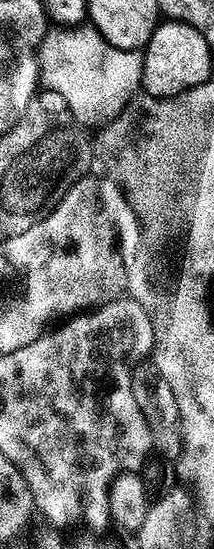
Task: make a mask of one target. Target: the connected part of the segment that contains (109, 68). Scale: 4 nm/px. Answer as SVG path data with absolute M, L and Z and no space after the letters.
M89 24L50 29L35 50L40 85L51 92L59 92L59 96L67 100L74 118L85 128L104 126L138 97L144 59L140 50L115 48Z

